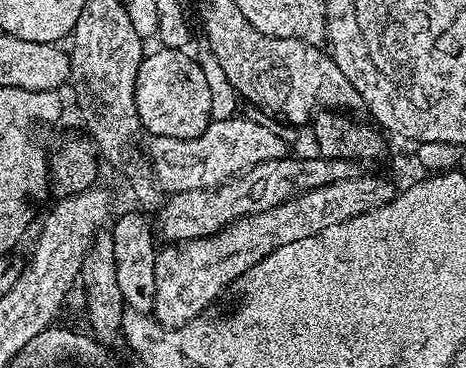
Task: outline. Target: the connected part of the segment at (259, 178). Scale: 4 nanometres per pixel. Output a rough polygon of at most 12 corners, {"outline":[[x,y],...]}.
{"outline":[[286,155],[219,188],[170,194],[156,234],[209,237],[307,190],[356,161]]}

